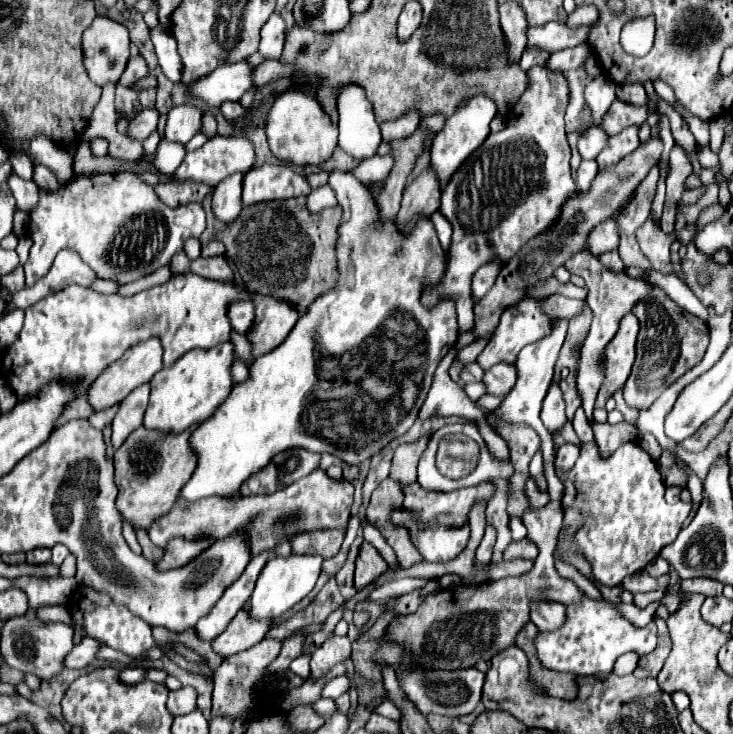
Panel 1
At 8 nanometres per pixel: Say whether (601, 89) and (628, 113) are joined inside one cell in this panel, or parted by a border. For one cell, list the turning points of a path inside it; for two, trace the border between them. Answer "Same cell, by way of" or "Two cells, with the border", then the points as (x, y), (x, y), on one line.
Two cells, with the border (602, 129), (603, 117), (606, 115), (606, 112), (608, 112), (608, 110), (610, 109), (612, 102), (614, 102), (615, 99), (617, 99)

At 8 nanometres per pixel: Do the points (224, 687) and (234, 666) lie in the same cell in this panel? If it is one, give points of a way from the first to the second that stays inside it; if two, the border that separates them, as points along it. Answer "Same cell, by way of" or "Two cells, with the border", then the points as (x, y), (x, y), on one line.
Same cell, by way of (224, 677)

